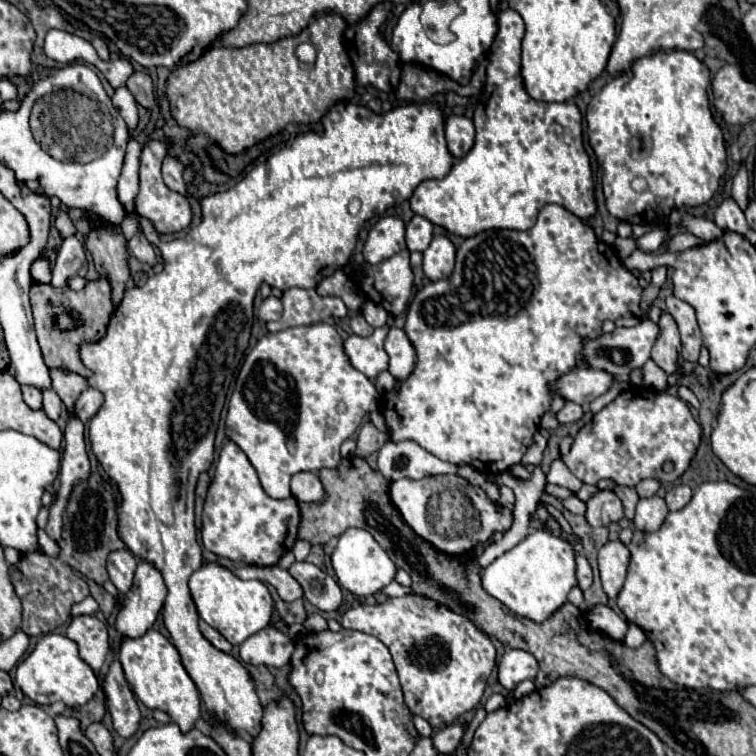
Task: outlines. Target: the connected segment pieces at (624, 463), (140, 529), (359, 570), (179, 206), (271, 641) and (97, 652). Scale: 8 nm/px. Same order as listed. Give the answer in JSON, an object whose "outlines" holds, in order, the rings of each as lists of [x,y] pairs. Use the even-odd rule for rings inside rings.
{"outlines":[[[[652,389],[623,392],[580,429],[568,455],[562,457],[564,465],[582,483],[592,485],[600,479],[614,479],[618,485],[636,487],[648,477],[660,479],[662,483],[674,483],[696,455],[702,439],[702,427],[696,423],[688,405],[680,397]],[[666,461],[674,463],[670,473],[662,469]]],[[[338,101],[324,113],[322,125],[324,135],[306,133],[296,137],[292,147],[284,147],[266,163],[256,165],[232,189],[202,197],[202,223],[184,237],[158,245],[164,269],[142,287],[126,289],[124,299],[112,313],[106,337],[100,339],[102,343],[80,349],[82,361],[94,371],[88,383],[106,397],[102,409],[90,419],[88,437],[94,455],[122,493],[118,533],[138,559],[154,563],[164,577],[168,587],[164,623],[184,669],[200,691],[206,711],[216,713],[228,729],[242,729],[250,737],[256,737],[262,727],[262,705],[254,691],[254,681],[240,661],[218,651],[200,633],[188,579],[202,565],[194,527],[194,487],[198,475],[208,471],[214,461],[214,435],[226,399],[226,377],[240,367],[248,347],[256,291],[262,281],[282,291],[288,287],[314,289],[320,279],[346,267],[356,247],[358,231],[368,219],[384,215],[394,203],[406,201],[418,183],[446,177],[456,161],[448,151],[444,117],[436,103],[406,103],[378,115],[368,107]],[[352,199],[360,201],[356,215],[348,211]],[[108,373],[116,373],[116,381]]],[[[348,529],[340,535],[338,545],[332,553],[332,567],[336,571],[340,587],[348,589],[358,597],[368,597],[384,589],[396,575],[396,565],[388,557],[388,553],[376,543],[376,539],[364,529]]],[[[152,139],[148,141],[144,147],[142,147],[142,165],[140,165],[140,193],[136,197],[136,211],[140,217],[146,217],[156,233],[160,235],[168,235],[168,233],[178,233],[182,229],[186,229],[192,221],[192,209],[190,209],[190,203],[184,195],[168,189],[162,181],[162,175],[160,175],[160,163],[162,159],[166,157],[170,149],[170,143],[168,141],[162,141],[162,139]]],[[[268,625],[264,631],[258,631],[240,645],[240,657],[250,665],[282,667],[290,663],[292,651],[294,641],[274,625]]],[[[80,615],[70,621],[66,635],[68,635],[68,639],[72,639],[78,645],[80,657],[90,667],[94,667],[94,671],[100,671],[100,667],[104,665],[104,659],[110,651],[106,625],[102,621],[98,621],[96,617]]]]}

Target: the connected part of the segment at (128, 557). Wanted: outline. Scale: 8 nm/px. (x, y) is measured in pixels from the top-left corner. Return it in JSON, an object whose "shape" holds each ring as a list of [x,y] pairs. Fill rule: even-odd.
{"shape":[[[114,551],[108,557],[108,575],[110,581],[116,585],[120,593],[126,593],[128,587],[132,587],[134,571],[136,571],[138,559],[130,551]]]}

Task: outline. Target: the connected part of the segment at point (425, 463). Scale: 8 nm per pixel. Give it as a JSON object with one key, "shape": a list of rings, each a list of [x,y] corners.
{"shape":[[[386,441],[378,451],[378,471],[388,479],[396,481],[402,477],[424,479],[430,475],[456,473],[458,465],[442,461],[422,449],[418,443],[406,441]]]}

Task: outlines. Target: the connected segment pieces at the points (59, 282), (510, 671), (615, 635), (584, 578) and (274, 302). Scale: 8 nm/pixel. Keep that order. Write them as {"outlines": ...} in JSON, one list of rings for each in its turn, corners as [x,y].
{"outlines":[[[[66,237],[62,247],[58,249],[58,257],[52,269],[52,287],[64,287],[70,277],[74,277],[80,267],[86,263],[86,251],[80,239]]],[[[506,649],[498,663],[498,679],[506,689],[514,689],[524,679],[534,679],[538,673],[538,661],[520,649]]],[[[594,607],[594,609],[588,609],[584,613],[584,619],[594,631],[604,631],[604,635],[608,635],[610,639],[624,641],[624,635],[626,635],[626,629],[628,629],[628,621],[618,617],[614,611],[610,611],[606,607],[602,607],[602,609]]],[[[582,553],[576,555],[576,581],[582,591],[586,591],[592,585],[592,569]]],[[[270,295],[268,299],[262,301],[258,315],[260,315],[262,321],[276,321],[276,319],[280,319],[280,315],[282,315],[282,301],[278,297]]]]}

